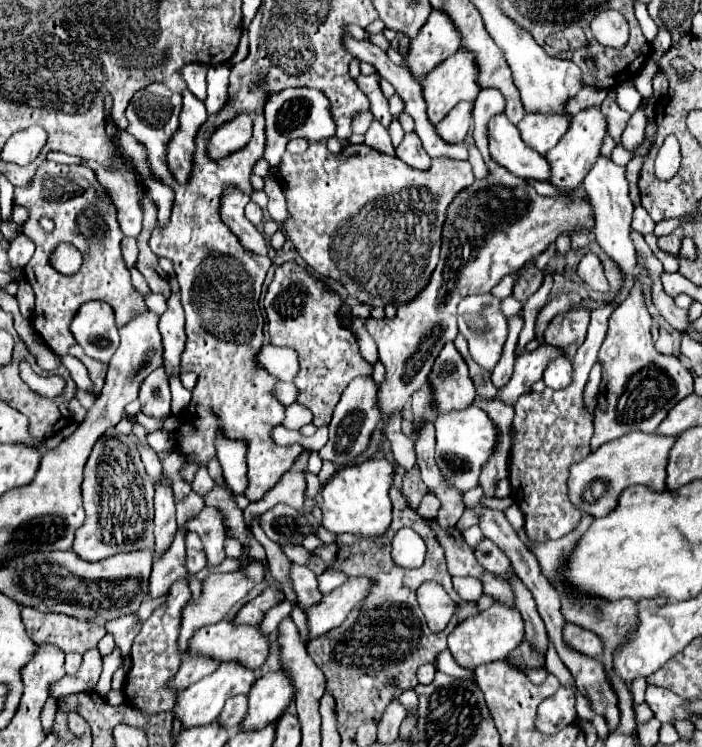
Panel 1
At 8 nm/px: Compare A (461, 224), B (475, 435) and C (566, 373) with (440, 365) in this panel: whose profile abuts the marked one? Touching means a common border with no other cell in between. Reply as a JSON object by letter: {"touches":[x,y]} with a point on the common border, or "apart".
{"A":{"touches":[436,358]},"B":{"touches":[455,409]},"C":"apart"}

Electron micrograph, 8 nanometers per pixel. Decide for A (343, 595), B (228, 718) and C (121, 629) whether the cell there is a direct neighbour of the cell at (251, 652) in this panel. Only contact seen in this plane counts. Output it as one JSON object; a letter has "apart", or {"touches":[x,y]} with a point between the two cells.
{"A":"apart","B":"apart","C":"apart"}

